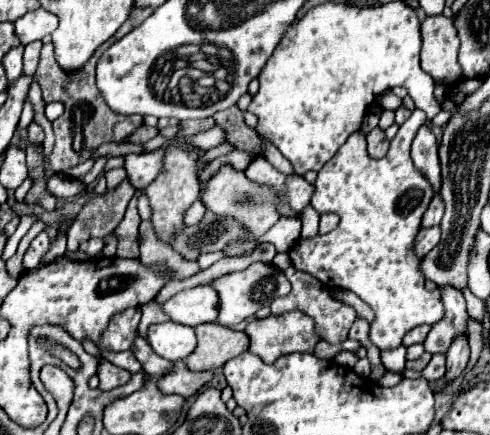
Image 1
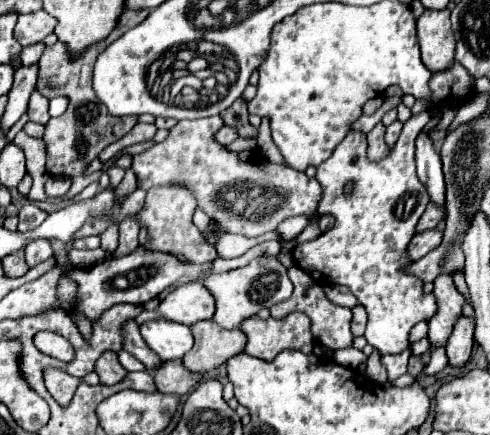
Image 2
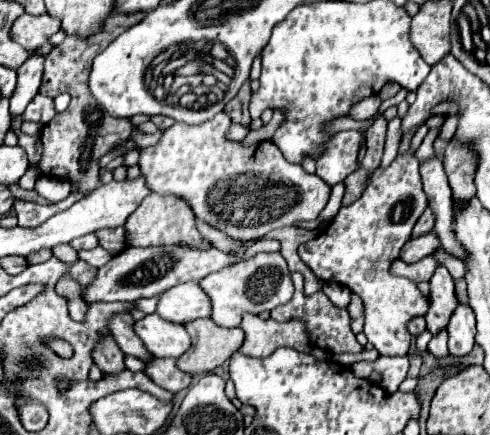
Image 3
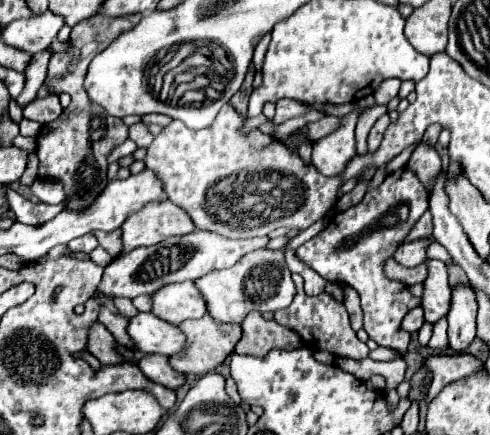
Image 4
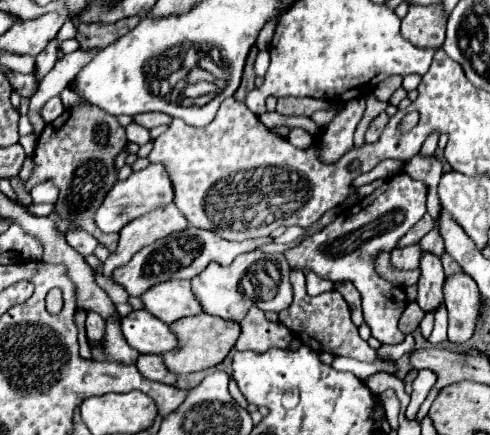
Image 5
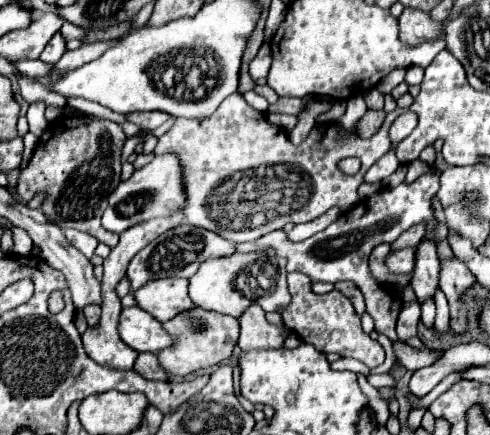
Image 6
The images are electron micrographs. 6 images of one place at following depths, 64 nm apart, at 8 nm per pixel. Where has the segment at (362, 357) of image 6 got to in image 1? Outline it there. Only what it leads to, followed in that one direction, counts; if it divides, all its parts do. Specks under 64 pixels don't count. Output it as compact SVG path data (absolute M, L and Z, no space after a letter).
M293 265L289 266L284 272L286 278L292 284L292 292L284 298L278 298L270 304L272 308L272 314L274 316L280 316L288 310L300 310L300 312L306 312L314 324L316 324L316 334L326 340L328 344L342 344L344 340L348 340L348 330L352 326L352 322L356 320L356 312L354 308L342 304L342 302L336 302L334 298L330 298L328 290L324 288L324 284L320 284L320 280L316 280L314 276L297 270Z

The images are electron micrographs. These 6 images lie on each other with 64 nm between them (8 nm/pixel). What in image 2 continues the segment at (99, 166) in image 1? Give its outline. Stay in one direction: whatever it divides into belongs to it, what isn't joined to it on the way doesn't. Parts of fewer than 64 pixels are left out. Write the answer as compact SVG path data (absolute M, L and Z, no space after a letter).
M136 124L134 130L132 130L128 136L124 136L124 138L116 140L114 144L110 144L110 146L100 154L100 160L102 160L104 164L108 164L116 152L120 152L120 150L126 148L126 146L132 146L132 144L138 144L138 142L144 142L144 140L150 140L150 138L154 136L154 132L156 132L156 126L154 126L154 124Z

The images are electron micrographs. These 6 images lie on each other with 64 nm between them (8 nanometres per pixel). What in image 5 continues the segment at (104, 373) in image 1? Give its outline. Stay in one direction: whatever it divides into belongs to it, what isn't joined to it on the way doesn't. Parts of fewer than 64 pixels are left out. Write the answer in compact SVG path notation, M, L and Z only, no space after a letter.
M88 310L86 334L88 334L88 342L98 342L104 336L104 318L98 312Z

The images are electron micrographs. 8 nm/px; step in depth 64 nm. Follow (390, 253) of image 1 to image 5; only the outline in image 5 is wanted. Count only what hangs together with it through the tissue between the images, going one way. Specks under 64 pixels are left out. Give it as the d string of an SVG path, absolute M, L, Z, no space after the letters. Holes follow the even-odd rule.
M356 98L356 100L350 100L346 102L344 110L328 124L324 136L322 136L322 160L330 160L330 162L336 162L338 156L342 156L346 152L346 148L350 150L352 146L352 136L354 136L354 130L360 122L360 118L364 116L364 98ZM400 172L388 178L386 186L380 186L370 196L362 198L362 202L342 210L322 232L284 252L292 270L312 270L330 282L350 280L362 294L364 320L368 322L372 336L382 344L398 344L404 340L404 334L398 330L398 320L408 300L404 288L384 282L376 274L374 258L382 250L394 250L396 242L426 214L426 194L428 186L424 182L416 182L406 172Z

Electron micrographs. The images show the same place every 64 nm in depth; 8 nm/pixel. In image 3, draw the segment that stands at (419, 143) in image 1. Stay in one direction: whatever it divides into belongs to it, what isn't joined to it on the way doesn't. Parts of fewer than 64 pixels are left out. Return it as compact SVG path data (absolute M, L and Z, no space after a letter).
M438 158L424 162L420 166L420 176L422 176L424 192L428 196L428 206L436 216L434 232L438 234L442 248L466 264L468 252L464 244L460 244L460 240L456 238L454 214L452 214L452 190L448 186L448 178L442 168L442 162Z

